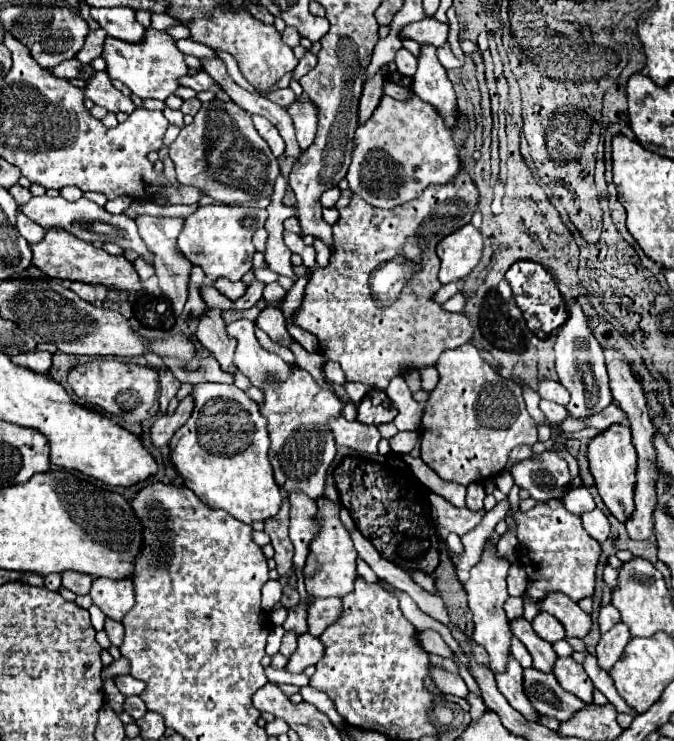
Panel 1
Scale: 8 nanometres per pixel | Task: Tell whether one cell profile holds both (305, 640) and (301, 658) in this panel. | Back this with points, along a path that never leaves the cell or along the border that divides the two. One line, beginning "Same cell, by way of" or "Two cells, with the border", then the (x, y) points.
Same cell, by way of (306, 651)

